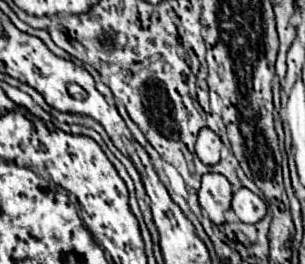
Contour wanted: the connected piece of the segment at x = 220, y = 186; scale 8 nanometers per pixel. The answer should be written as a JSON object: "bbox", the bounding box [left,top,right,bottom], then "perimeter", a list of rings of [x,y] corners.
{"bbox":[200,173,232,225],"perimeter":[[[208,173],[202,177],[200,207],[208,213],[214,225],[226,223],[224,213],[230,209],[230,197],[232,197],[232,185],[224,175]]]}

